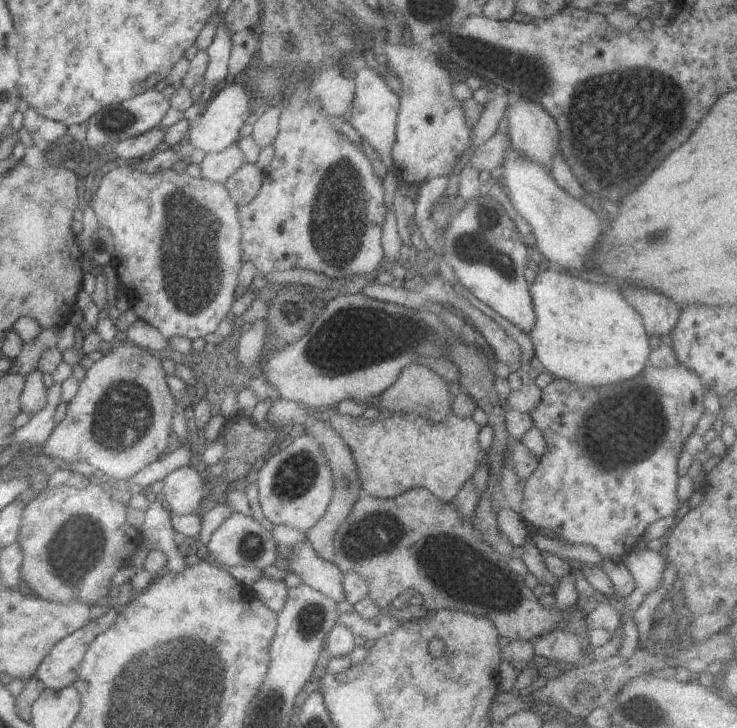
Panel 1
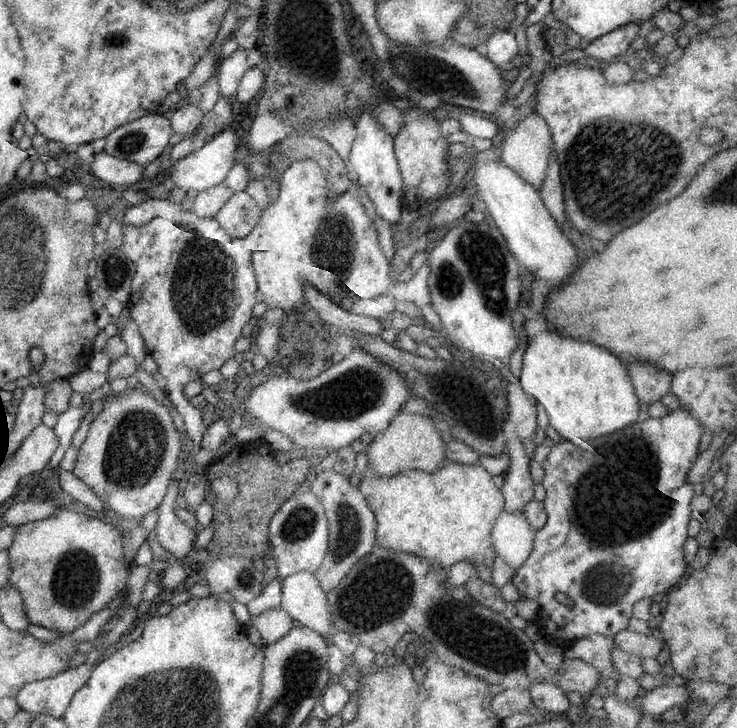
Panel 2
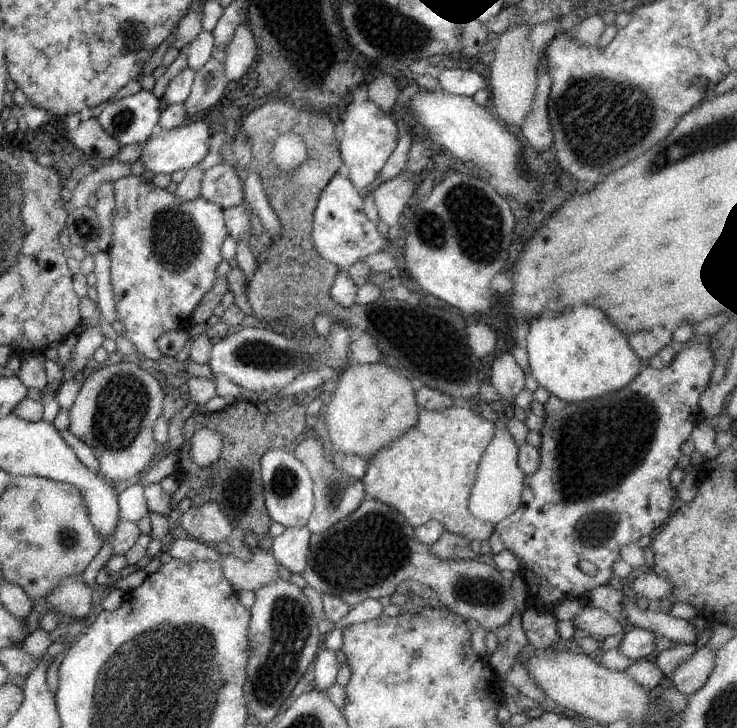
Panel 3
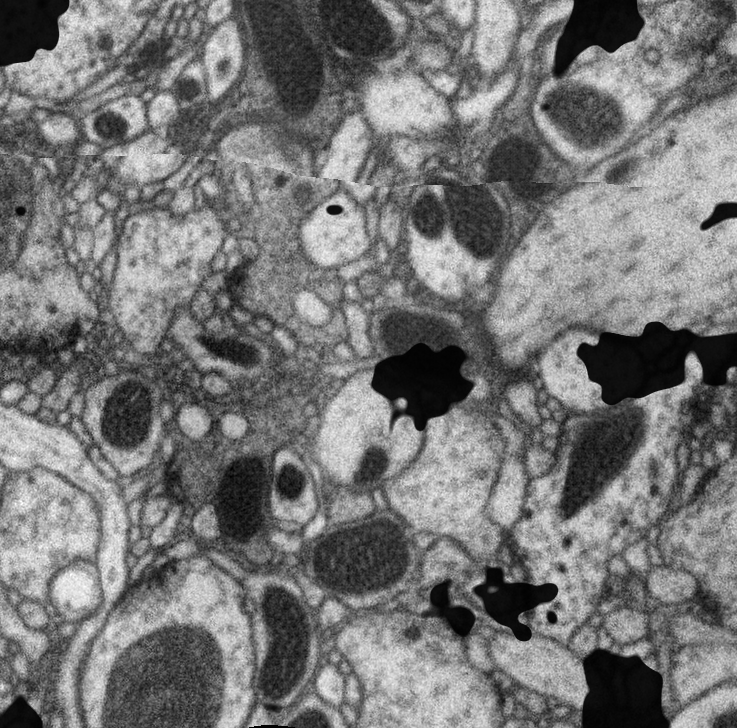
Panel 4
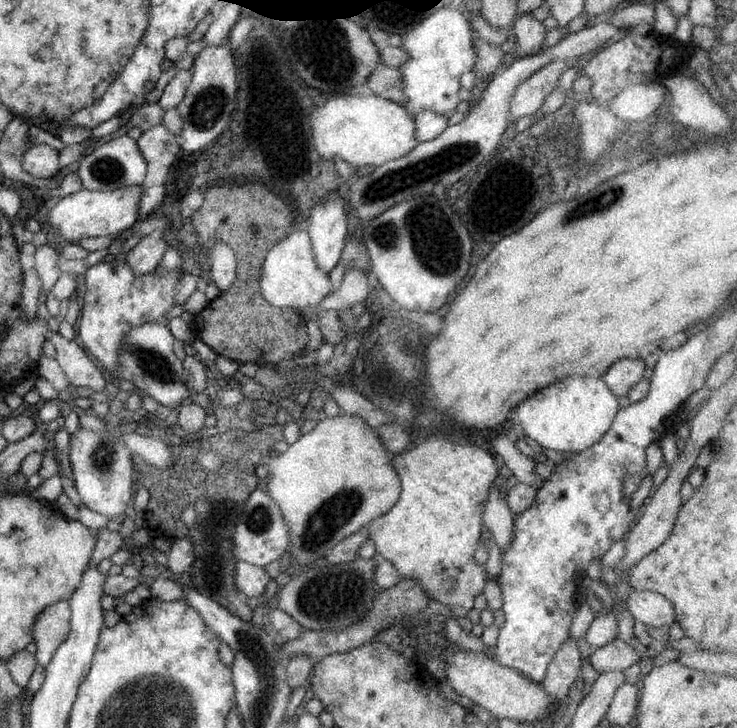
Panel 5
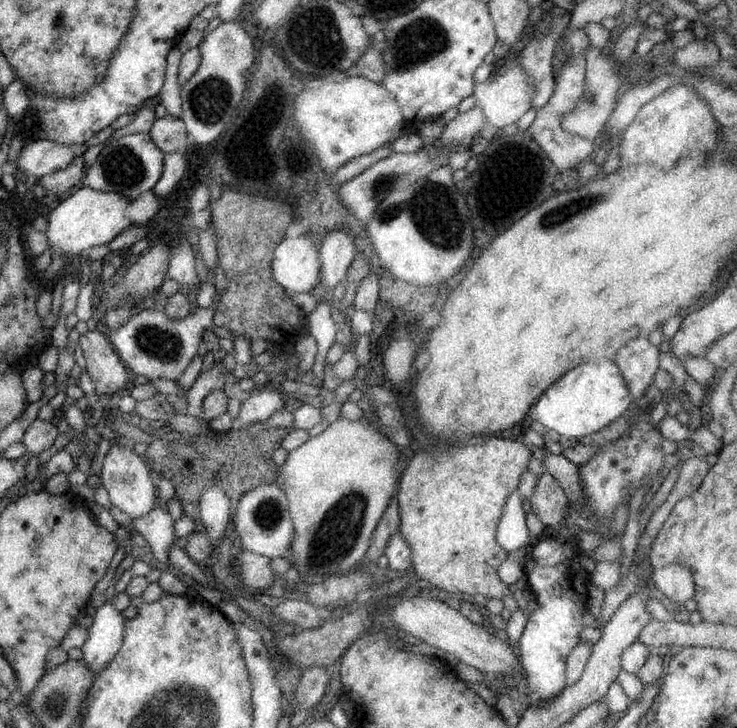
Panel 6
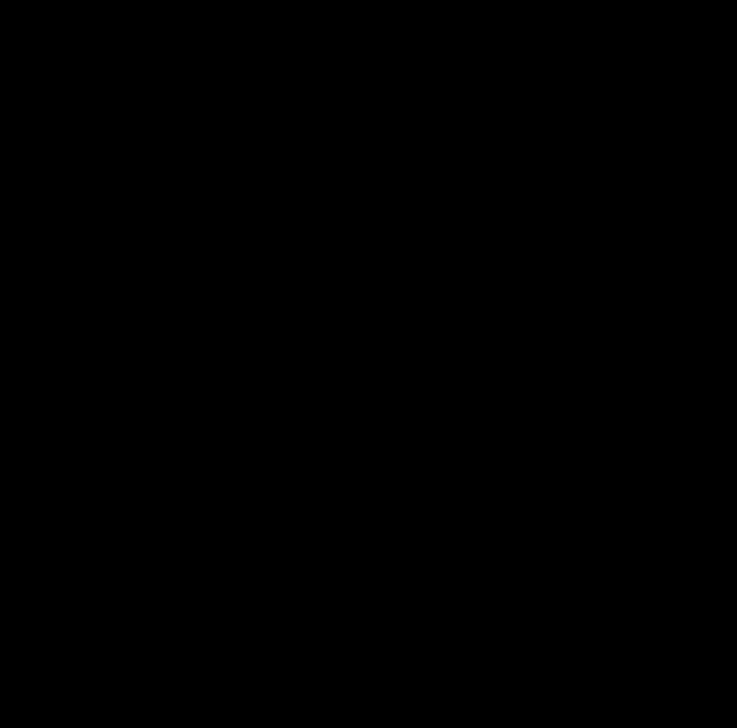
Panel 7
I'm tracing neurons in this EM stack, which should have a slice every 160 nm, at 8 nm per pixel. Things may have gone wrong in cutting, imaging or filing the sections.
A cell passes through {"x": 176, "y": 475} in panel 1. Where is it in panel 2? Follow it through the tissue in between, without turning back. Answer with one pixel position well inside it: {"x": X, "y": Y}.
{"x": 177, "y": 538}

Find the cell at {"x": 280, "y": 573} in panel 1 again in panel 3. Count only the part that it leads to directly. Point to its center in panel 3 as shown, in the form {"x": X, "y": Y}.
{"x": 290, "y": 549}

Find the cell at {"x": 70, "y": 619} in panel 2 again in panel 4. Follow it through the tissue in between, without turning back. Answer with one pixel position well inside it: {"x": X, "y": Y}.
{"x": 42, "y": 522}

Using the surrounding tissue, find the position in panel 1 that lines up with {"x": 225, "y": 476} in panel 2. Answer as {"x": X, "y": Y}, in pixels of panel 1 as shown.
{"x": 213, "y": 435}

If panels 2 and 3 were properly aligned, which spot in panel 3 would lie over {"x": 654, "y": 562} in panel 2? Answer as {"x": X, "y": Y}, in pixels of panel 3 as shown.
{"x": 646, "y": 500}

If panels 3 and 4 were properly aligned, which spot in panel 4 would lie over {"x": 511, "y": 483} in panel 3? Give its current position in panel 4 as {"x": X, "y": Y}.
{"x": 523, "y": 483}

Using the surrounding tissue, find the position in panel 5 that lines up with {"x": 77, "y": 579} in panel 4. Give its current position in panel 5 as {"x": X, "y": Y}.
{"x": 59, "y": 620}

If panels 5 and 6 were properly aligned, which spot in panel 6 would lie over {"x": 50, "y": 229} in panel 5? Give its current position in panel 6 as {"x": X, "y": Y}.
{"x": 70, "y": 227}

